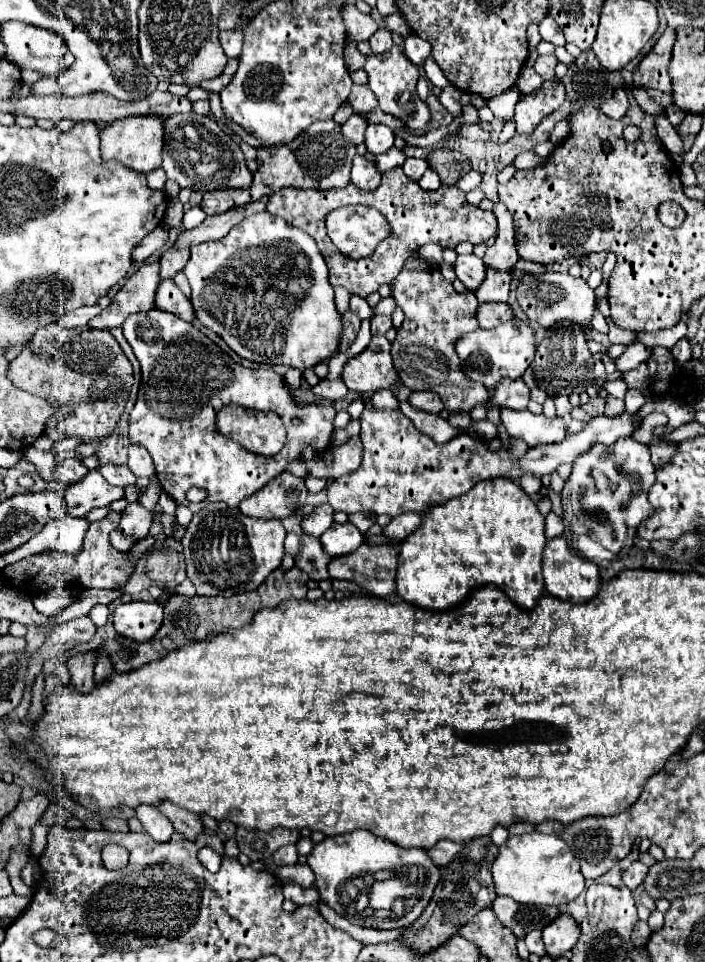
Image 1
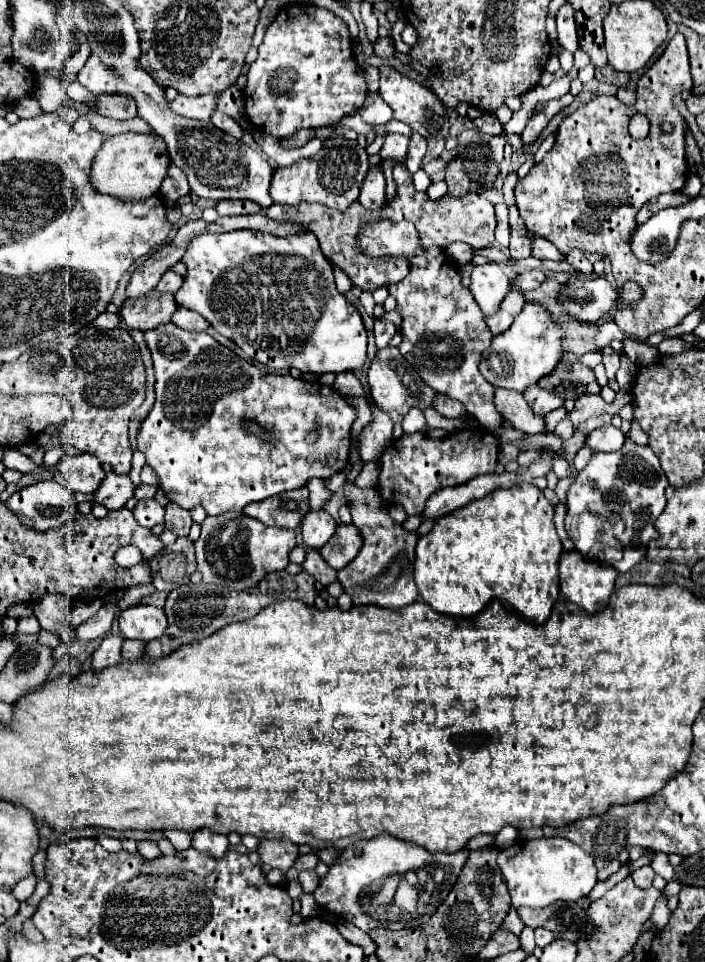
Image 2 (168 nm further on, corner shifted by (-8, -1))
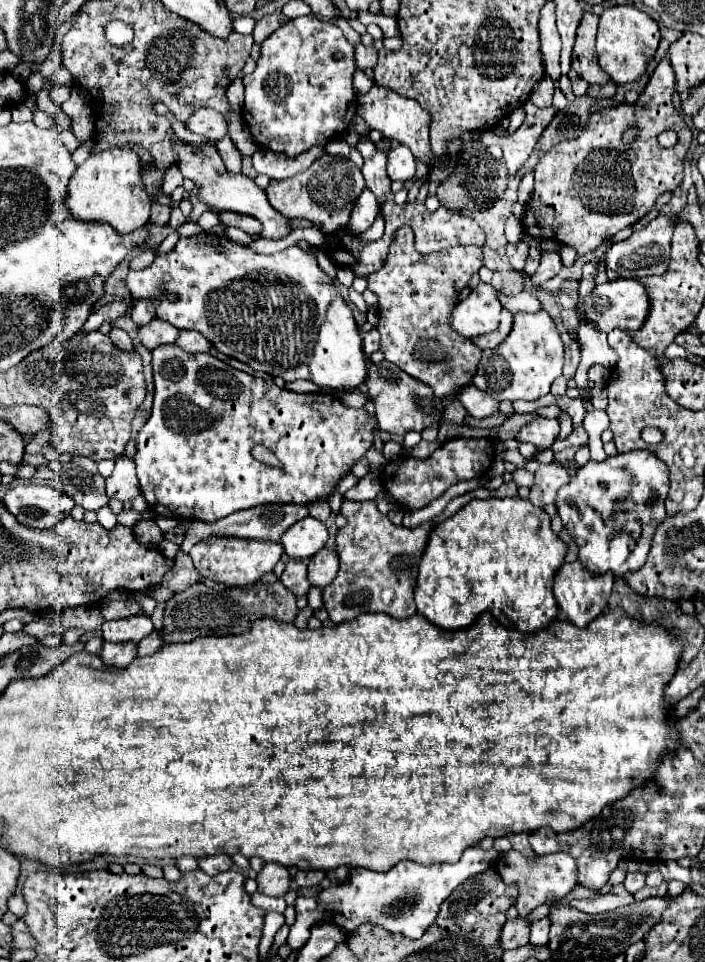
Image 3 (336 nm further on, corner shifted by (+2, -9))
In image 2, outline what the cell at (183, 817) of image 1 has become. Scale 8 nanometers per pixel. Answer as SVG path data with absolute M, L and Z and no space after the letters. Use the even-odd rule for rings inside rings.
M199 829L197 833L193 833L191 845L201 853L209 853L211 857L223 857L229 849L227 837L221 833L213 833L209 829Z

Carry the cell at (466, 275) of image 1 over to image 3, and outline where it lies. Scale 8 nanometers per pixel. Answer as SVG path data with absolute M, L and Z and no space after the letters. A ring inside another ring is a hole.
M479 283L465 299L455 303L449 325L461 337L473 339L477 335L493 333L499 325L501 303L491 283Z

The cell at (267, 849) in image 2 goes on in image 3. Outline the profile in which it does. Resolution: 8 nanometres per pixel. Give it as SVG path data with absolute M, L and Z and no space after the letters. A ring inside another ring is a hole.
M267 863L263 871L257 875L259 891L271 897L285 897L285 893L289 891L289 883L291 883L289 871L283 869L283 865Z

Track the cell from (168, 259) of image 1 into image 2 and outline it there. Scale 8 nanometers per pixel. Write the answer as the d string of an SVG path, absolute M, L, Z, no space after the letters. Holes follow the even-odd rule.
M165 271L163 277L161 277L161 281L159 281L159 285L157 285L157 289L159 291L171 291L171 293L175 293L181 287L181 283L183 283L183 277L179 273Z

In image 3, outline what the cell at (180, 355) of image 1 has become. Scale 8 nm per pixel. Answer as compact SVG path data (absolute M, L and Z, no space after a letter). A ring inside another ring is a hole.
M163 345L163 349L153 349L153 375L155 375L155 401L153 401L153 413L145 427L137 433L137 453L135 453L135 463L137 463L137 477L141 483L143 497L149 505L149 509L155 515L161 517L171 517L171 519L199 519L199 521L217 521L221 517L227 517L229 513L241 511L241 509L251 509L257 505L267 505L267 503L295 503L295 505L309 505L315 501L329 499L329 495L335 491L339 479L351 471L351 467L373 447L373 437L377 427L375 415L367 415L365 409L349 409L345 407L339 399L333 395L323 395L323 393L313 393L313 395L299 395L287 389L277 387L271 379L263 377L253 377L249 373L237 371L229 367L227 363L219 361L217 357L209 353L187 353L177 345ZM255 445L263 445L269 449L277 459L279 467L267 465L263 461L257 461L251 455L251 449Z

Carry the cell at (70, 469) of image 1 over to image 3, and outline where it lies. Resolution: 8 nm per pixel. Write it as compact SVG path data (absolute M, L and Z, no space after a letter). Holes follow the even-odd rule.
M75 457L59 471L65 493L85 511L99 511L109 503L105 493L105 477L97 471L97 463L87 457Z

